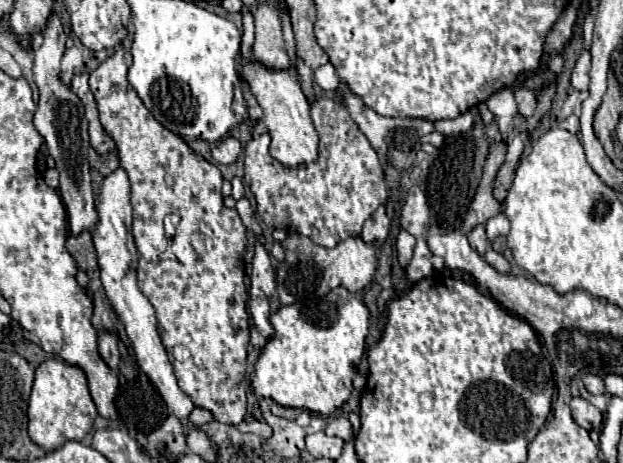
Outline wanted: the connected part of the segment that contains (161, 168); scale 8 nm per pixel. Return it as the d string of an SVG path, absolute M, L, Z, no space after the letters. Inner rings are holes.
M126 47L119 48L112 57L108 57L98 69L94 69L90 73L90 89L94 93L94 99L96 99L96 105L98 105L98 111L100 111L100 121L102 121L102 127L104 131L114 139L116 143L116 149L118 149L118 157L120 157L120 167L128 173L128 179L130 179L130 203L132 203L132 209L134 209L134 221L132 221L132 233L134 233L134 243L136 243L136 249L138 249L138 287L142 289L142 293L150 299L154 311L156 311L156 319L158 319L158 333L160 333L160 339L162 339L162 345L166 347L168 351L168 357L170 357L170 363L174 367L174 373L176 373L176 379L178 379L178 385L180 389L200 407L208 409L214 413L216 421L224 423L224 425L238 425L244 415L246 415L246 389L248 389L248 383L246 383L246 347L248 347L248 339L250 339L250 331L248 331L248 311L246 311L246 301L248 301L248 291L246 291L246 285L244 285L244 253L246 253L246 233L248 229L244 229L244 223L238 215L236 209L228 209L224 205L224 197L222 197L222 173L220 169L206 161L202 155L194 153L186 141L178 135L174 135L172 131L168 131L166 127L162 127L154 117L152 113L144 107L142 99L136 95L136 91L128 85L127 73L128 67L132 64L131 52ZM170 213L176 213L182 217L180 221L180 227L176 229L176 235L174 235L174 255L178 257L176 263L174 261L162 261L160 259L160 253L166 251L166 245L168 245L168 239L164 235L164 229L162 229L162 221L166 215Z

